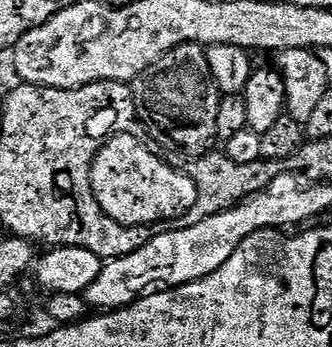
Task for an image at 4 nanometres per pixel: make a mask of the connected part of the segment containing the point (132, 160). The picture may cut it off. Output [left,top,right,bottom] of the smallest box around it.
[91,134,197,226]

